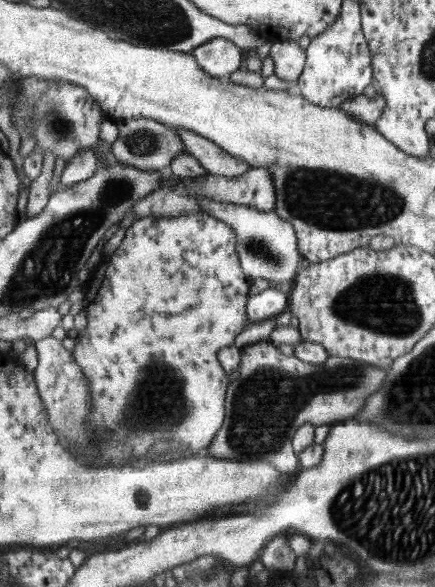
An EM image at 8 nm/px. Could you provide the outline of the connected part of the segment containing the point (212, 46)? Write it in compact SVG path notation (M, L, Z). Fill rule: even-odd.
M225 39L205 42L191 54L196 62L212 77L228 78L243 66L243 50Z

